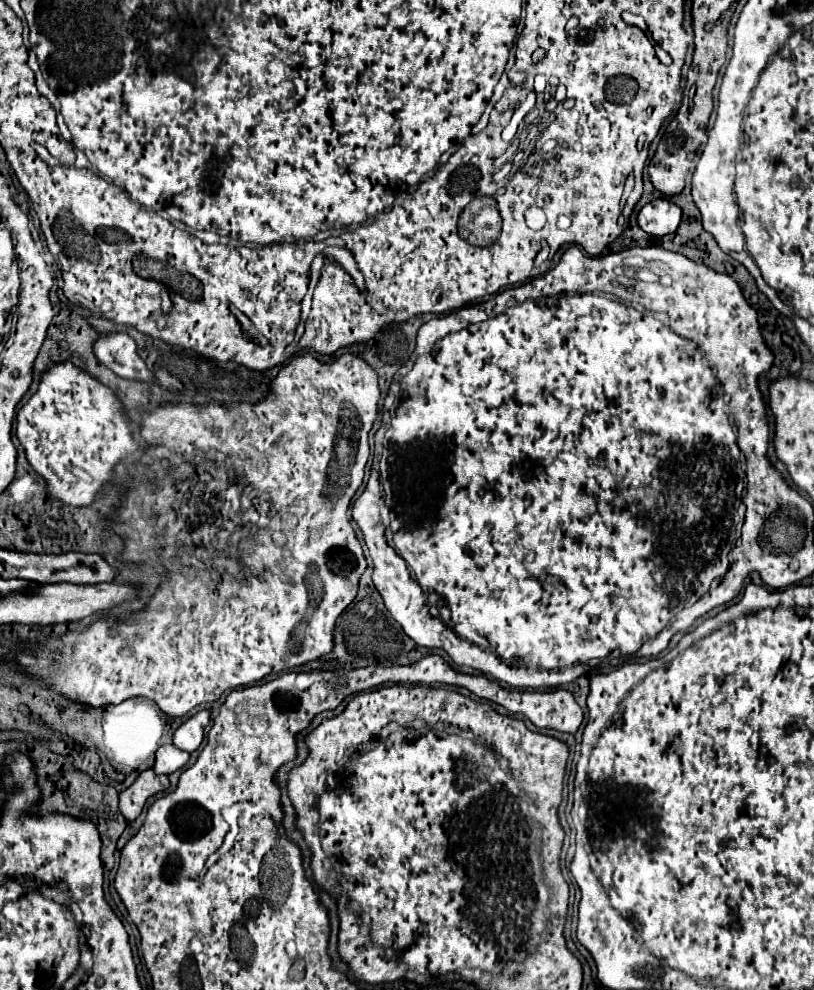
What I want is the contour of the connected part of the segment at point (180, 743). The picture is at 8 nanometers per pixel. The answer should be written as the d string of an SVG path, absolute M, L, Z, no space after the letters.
M204 709L204 711L198 711L196 715L192 715L188 721L184 721L176 733L174 733L174 743L176 747L192 753L200 747L202 743L202 737L204 737L204 727L210 723L210 715L212 711L210 709Z

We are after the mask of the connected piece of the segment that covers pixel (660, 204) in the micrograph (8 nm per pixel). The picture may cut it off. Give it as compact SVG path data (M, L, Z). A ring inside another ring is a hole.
M666 197L654 199L638 213L640 227L654 237L674 233L680 225L680 219L682 219L682 209L676 203L668 201Z

